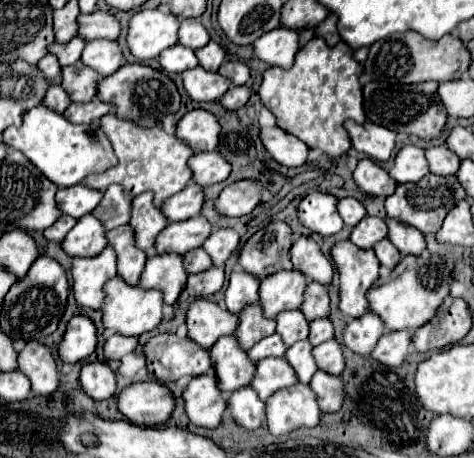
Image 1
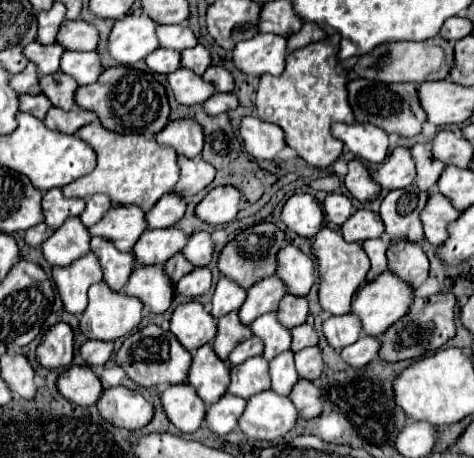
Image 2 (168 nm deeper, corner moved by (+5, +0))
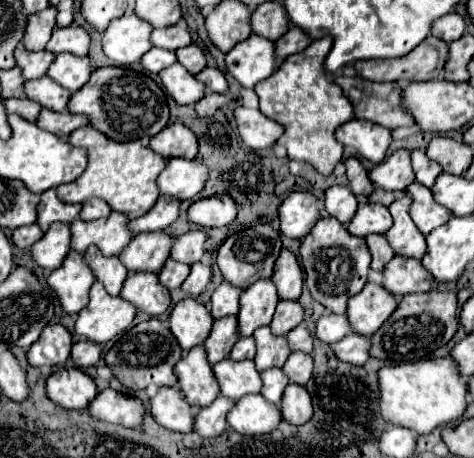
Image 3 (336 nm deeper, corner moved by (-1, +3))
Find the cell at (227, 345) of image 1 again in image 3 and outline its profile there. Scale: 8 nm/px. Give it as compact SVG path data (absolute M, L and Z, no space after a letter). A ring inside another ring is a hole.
M204 347L190 349L174 367L178 377L178 391L184 395L186 403L194 409L210 405L218 395L220 387L212 377L212 367L204 357Z

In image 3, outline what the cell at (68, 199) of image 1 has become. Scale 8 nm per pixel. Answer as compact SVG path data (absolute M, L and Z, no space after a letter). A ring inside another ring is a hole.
M48 189L42 193L42 199L36 207L38 211L38 219L36 223L40 225L42 231L46 231L52 223L56 221L62 221L62 223L72 223L78 213L80 213L82 205L72 205L72 203L64 203L56 197L56 191L54 189Z

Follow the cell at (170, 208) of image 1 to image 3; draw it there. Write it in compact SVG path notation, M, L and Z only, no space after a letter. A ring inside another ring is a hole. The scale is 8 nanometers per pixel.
M160 195L158 201L156 201L156 205L148 213L144 213L142 217L132 219L128 223L128 229L132 233L162 231L162 229L166 229L168 225L172 225L178 219L178 209L180 209L180 203L176 199Z

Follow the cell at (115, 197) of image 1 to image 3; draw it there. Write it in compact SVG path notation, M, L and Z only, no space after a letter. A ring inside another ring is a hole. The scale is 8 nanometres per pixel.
M90 199L82 205L82 211L80 211L80 219L82 221L94 221L94 219L102 219L102 217L108 217L110 215L110 207L106 201L102 199Z

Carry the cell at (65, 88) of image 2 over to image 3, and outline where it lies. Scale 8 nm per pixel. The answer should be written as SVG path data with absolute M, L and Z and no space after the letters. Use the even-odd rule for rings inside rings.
M40 77L24 83L24 97L36 101L44 109L64 111L70 101L70 95L72 93L68 93L68 89L60 89L60 85L56 85L50 77Z

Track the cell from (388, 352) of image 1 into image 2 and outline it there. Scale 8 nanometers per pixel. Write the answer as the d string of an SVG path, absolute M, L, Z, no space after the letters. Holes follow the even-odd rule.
M360 336L354 344L350 344L350 348L342 350L342 358L352 364L354 368L362 368L366 364L370 364L372 360L378 358L382 348L382 340L378 336Z

